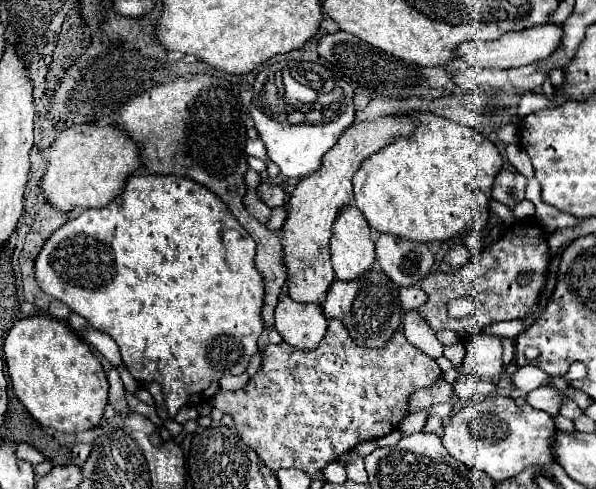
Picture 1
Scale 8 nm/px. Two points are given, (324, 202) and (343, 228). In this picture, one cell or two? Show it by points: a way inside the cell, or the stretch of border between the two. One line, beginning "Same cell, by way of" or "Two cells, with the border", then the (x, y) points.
Two cells, with the border (336, 279), (330, 253), (332, 227), (339, 212), (344, 207), (353, 203)

